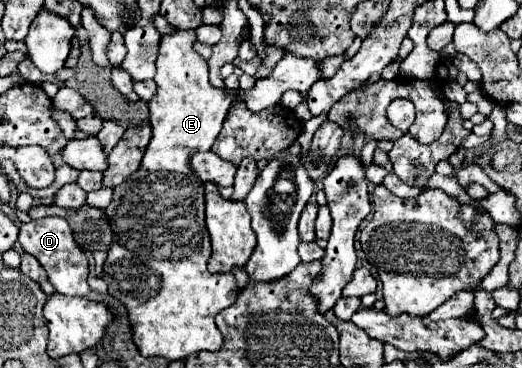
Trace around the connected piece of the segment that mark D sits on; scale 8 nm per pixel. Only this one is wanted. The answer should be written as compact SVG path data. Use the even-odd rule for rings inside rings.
M45 217L45 219L37 219L37 221L27 221L27 223L21 223L19 227L19 245L25 253L33 255L41 267L47 271L49 275L49 281L53 283L55 291L57 293L63 293L63 295L77 295L77 297L84 297L93 301L103 301L103 303L109 303L111 307L115 307L121 317L115 319L109 327L107 327L107 335L117 335L117 333L123 333L123 331L129 331L129 319L127 319L127 311L125 307L113 299L111 295L97 295L95 291L89 289L87 285L87 277L89 275L89 263L87 253L81 249L81 245L75 241L73 237L73 231L69 227L69 223L61 217Z

